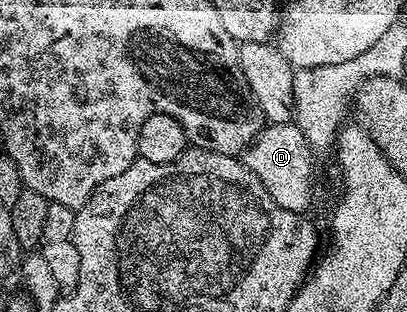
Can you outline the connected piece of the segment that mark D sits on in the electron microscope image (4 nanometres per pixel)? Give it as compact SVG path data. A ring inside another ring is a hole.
M295 123L288 125L266 124L253 144L244 154L245 166L263 183L267 195L279 203L279 207L287 207L287 211L304 214L309 200L313 197L313 160L315 154L309 148L303 131Z

